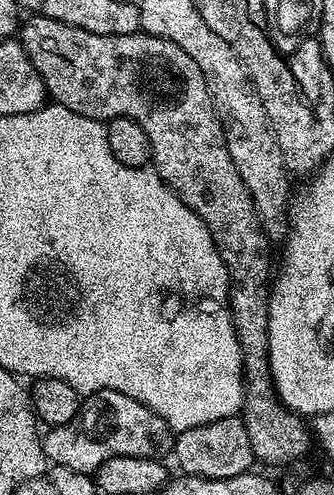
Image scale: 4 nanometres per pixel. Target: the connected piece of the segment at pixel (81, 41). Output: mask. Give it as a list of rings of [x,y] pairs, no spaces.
[[[45,16],[27,18],[30,19],[27,22],[25,19],[20,26],[20,41],[40,80],[44,80],[47,95],[57,105],[80,116],[95,118],[103,124],[112,118],[136,120],[136,124],[144,128],[144,136],[148,136],[153,169],[170,185],[178,199],[188,208],[192,208],[192,212],[196,212],[200,220],[204,220],[230,273],[230,317],[234,319],[234,331],[238,336],[238,343],[242,345],[242,369],[246,388],[240,417],[248,428],[248,440],[252,440],[255,459],[259,463],[267,462],[270,466],[282,466],[285,462],[294,462],[297,458],[304,457],[310,450],[310,444],[312,446],[311,431],[307,423],[306,426],[302,423],[305,421],[299,415],[283,406],[274,392],[274,382],[270,378],[268,308],[272,282],[272,246],[262,230],[262,221],[258,219],[252,196],[248,188],[244,188],[240,172],[236,172],[236,164],[228,152],[222,125],[208,96],[204,76],[200,68],[196,68],[196,60],[192,60],[192,56],[188,56],[184,48],[172,44],[172,40],[157,38],[155,34],[139,32],[124,36],[100,36],[96,32],[84,32],[84,28],[76,28],[72,24],[64,24],[60,20]]]

